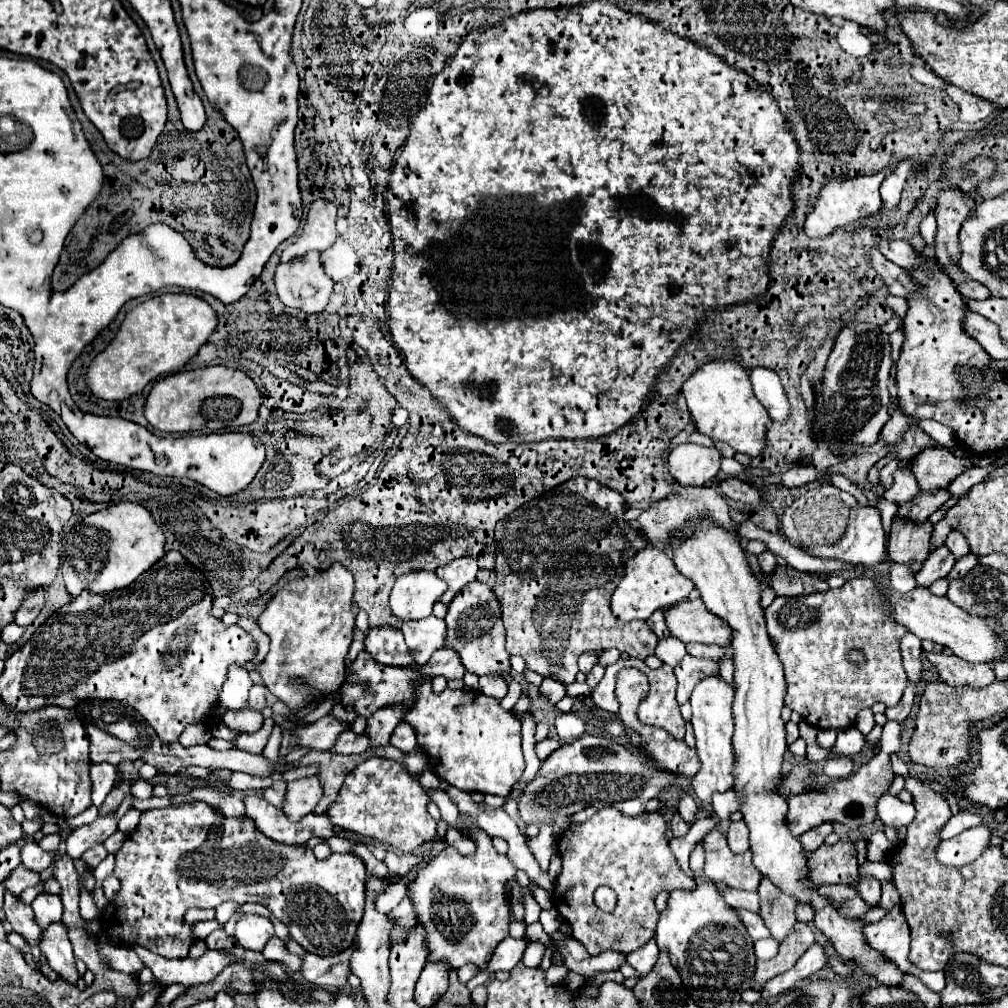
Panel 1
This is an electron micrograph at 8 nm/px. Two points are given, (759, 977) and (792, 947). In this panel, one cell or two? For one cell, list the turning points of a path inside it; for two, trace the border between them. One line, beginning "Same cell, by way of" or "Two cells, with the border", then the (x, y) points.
Same cell, by way of (781, 966)

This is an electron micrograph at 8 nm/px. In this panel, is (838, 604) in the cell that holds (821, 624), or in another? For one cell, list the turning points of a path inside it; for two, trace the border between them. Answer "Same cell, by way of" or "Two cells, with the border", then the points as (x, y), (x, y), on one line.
Same cell, by way of (831, 615)

